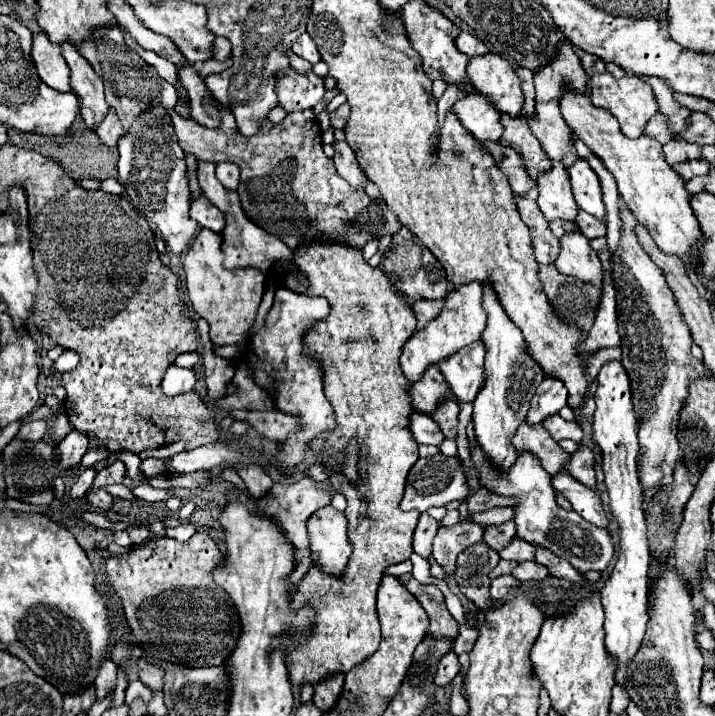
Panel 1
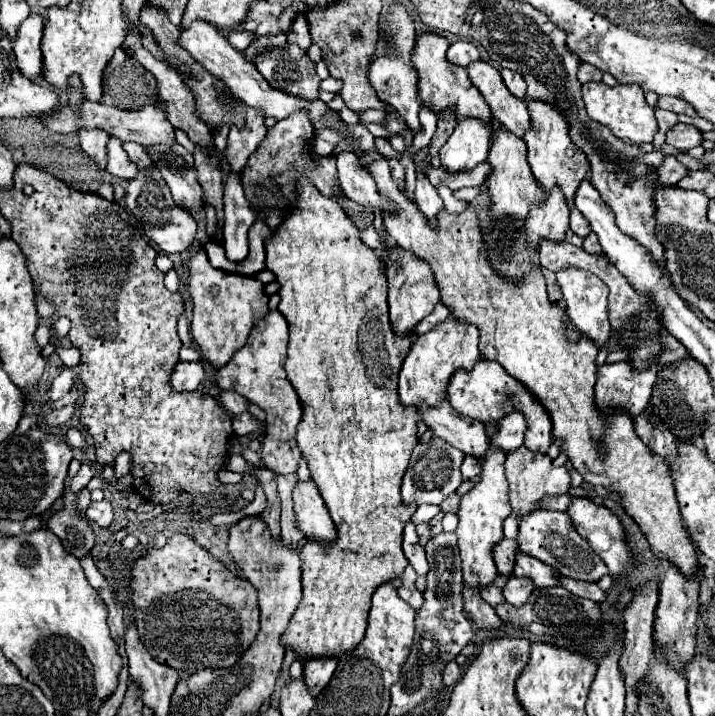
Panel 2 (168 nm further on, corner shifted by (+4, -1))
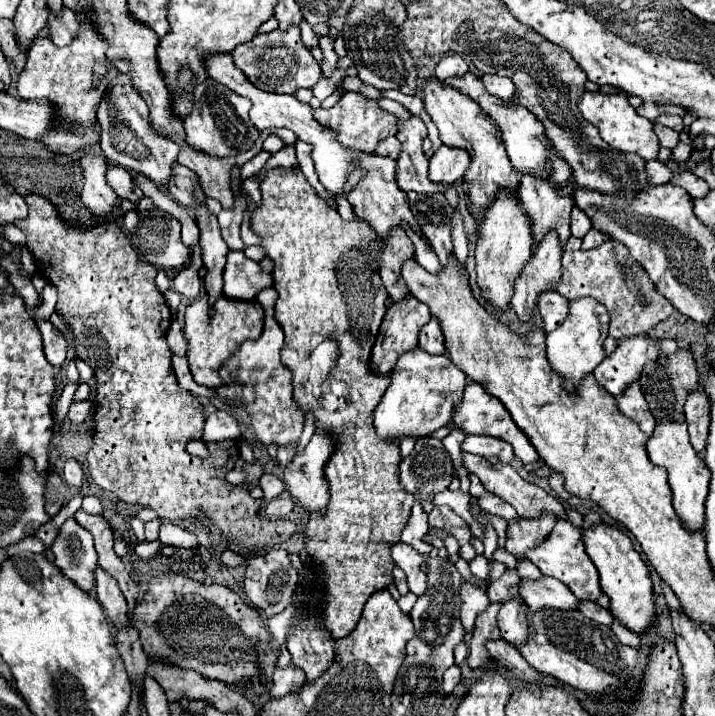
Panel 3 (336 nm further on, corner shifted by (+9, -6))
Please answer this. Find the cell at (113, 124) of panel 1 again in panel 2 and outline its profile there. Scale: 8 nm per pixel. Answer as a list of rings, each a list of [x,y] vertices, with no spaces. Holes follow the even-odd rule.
[[[110,138],[108,142],[108,168],[112,176],[122,178],[122,180],[132,180],[138,176],[138,168],[132,166],[126,150],[122,148],[122,142],[118,138]]]

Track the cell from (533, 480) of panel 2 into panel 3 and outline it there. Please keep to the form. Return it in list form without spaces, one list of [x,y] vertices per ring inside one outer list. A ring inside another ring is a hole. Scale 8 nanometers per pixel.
[[[543,511],[537,519],[525,519],[519,517],[515,521],[509,521],[507,527],[507,541],[505,541],[505,549],[509,553],[513,553],[515,557],[525,557],[523,553],[531,547],[535,547],[541,539],[545,539],[557,519],[553,519],[553,515],[549,515],[549,511]]]

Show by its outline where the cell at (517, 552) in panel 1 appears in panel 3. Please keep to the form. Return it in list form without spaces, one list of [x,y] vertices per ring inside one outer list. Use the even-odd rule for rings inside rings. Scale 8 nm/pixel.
[[[541,577],[537,581],[521,579],[519,595],[525,599],[531,611],[539,611],[543,607],[553,607],[553,609],[577,607],[577,597],[569,591],[569,587],[565,587],[561,581],[553,577]]]

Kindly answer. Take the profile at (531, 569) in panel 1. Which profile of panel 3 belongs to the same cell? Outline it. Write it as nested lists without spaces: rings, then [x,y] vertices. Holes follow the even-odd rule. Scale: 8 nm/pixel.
[[[521,597],[509,599],[509,603],[501,603],[497,623],[505,641],[523,643],[527,639],[527,613],[529,607],[525,607],[525,601]]]

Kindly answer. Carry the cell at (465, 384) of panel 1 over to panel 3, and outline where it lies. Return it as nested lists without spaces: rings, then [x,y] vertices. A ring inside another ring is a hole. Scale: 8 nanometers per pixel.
[[[469,381],[469,383],[467,383],[465,395],[463,395],[461,403],[455,407],[451,421],[455,423],[455,427],[459,427],[461,431],[465,431],[467,435],[469,435],[469,433],[473,433],[473,435],[493,435],[493,437],[499,437],[499,439],[511,443],[513,449],[515,449],[515,455],[517,455],[523,463],[535,463],[535,461],[539,459],[535,447],[529,443],[529,437],[513,423],[509,411],[505,409],[505,405],[503,405],[497,397],[489,395],[489,391],[485,391],[485,387],[479,385],[477,381]]]

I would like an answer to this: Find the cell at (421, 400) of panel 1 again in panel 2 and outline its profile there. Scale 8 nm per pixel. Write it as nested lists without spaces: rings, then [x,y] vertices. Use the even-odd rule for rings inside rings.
[[[448,400],[438,410],[418,410],[418,414],[434,432],[434,436],[474,458],[486,456],[490,446],[486,438],[486,426],[482,422],[474,422],[474,418],[462,418],[462,414],[458,414]]]

